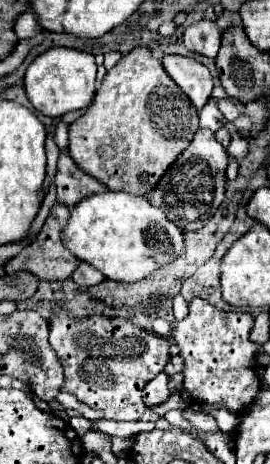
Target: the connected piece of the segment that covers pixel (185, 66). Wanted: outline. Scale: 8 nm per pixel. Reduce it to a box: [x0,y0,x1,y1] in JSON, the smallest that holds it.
[162,55,212,109]

